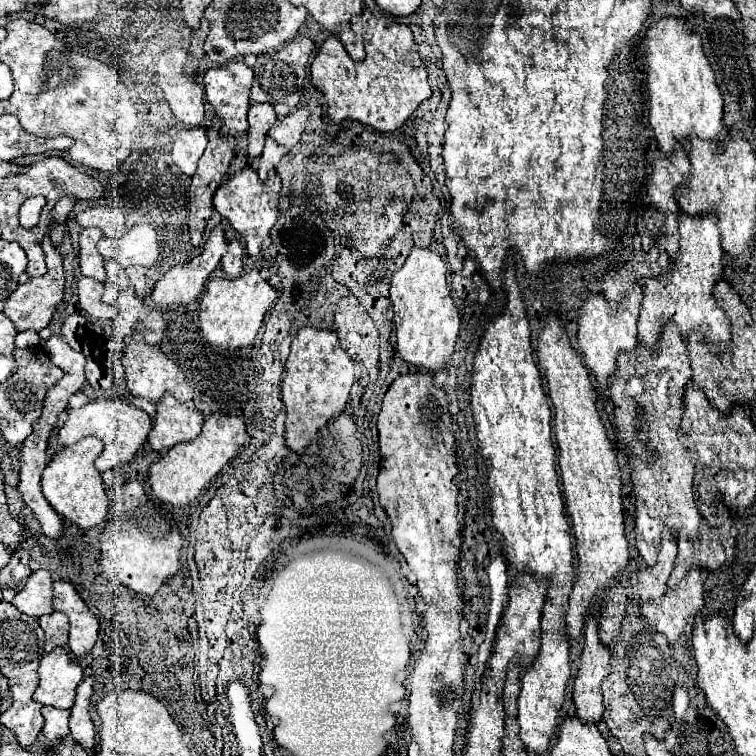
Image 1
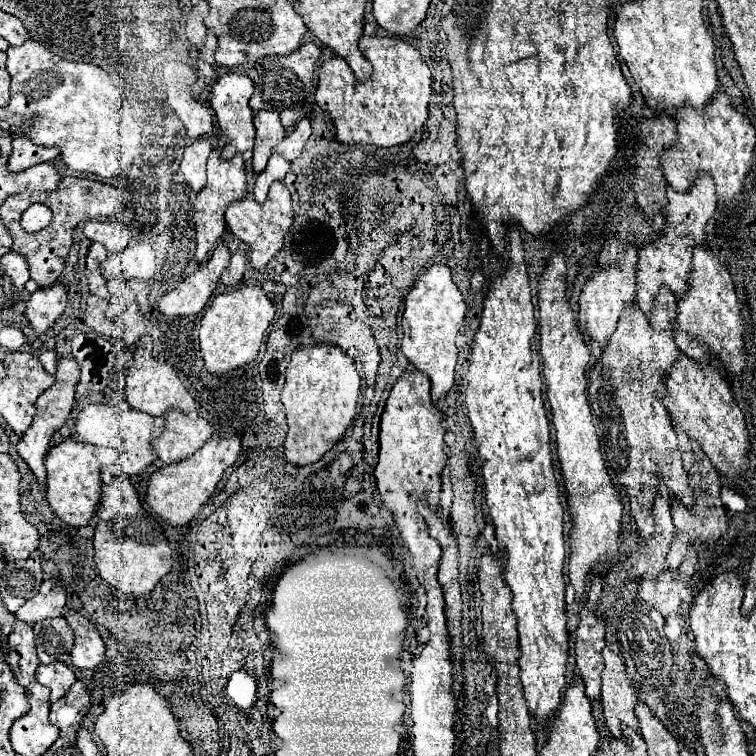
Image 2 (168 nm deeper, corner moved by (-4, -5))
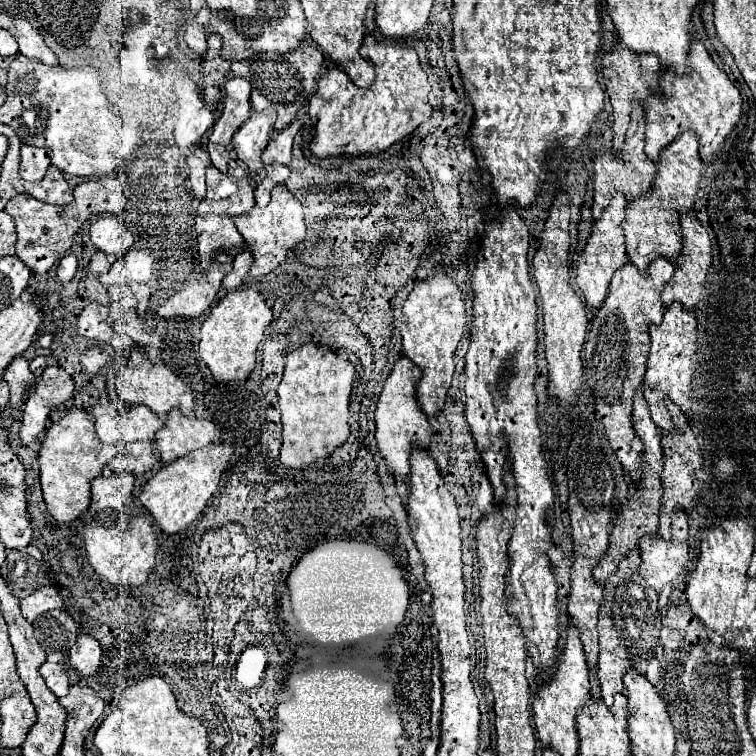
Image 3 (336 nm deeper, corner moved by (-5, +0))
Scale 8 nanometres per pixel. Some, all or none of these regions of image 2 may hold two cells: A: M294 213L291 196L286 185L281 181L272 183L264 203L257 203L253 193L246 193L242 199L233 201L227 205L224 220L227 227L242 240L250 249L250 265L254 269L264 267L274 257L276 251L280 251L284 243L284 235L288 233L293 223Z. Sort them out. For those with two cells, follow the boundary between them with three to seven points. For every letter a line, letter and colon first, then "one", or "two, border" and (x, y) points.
A: one

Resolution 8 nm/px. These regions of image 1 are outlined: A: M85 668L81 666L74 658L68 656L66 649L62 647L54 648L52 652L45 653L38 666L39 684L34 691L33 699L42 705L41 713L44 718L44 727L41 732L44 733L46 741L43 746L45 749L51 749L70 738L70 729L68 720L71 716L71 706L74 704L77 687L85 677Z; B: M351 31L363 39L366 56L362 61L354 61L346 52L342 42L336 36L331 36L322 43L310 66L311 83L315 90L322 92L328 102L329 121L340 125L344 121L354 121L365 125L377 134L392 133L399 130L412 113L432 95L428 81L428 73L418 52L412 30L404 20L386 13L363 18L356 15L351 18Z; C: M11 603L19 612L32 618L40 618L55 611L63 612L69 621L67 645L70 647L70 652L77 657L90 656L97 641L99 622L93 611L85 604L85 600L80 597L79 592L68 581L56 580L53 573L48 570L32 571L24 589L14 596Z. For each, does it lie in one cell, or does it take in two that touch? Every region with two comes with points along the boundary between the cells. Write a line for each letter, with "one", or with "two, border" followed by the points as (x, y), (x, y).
A: two, border (42, 705), (49, 704), (70, 709)
B: one
C: two, border (56, 580), (52, 584), (52, 607), (55, 610)

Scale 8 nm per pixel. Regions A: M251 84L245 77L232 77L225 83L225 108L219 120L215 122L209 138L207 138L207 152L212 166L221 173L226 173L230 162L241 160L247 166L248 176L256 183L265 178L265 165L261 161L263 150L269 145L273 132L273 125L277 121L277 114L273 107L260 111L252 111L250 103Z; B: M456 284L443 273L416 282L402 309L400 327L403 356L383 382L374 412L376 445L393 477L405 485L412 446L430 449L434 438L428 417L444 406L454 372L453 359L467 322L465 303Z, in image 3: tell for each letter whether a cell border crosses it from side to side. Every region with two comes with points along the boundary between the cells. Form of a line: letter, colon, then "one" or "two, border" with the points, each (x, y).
A: two, border (251, 110), (230, 139), (238, 158)
B: two, border (403, 354), (421, 371), (421, 375), (415, 382), (414, 398), (420, 409), (428, 416)

